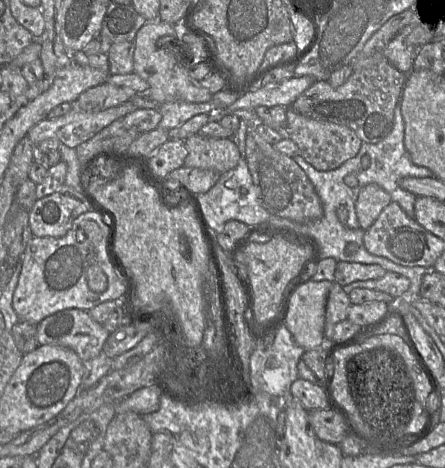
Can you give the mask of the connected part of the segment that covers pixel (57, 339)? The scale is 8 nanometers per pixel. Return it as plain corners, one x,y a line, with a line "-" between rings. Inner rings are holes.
66,309
43,319
37,325
37,341
39,345
56,345
74,351
81,361
97,357
103,349
109,332
93,320
87,311
81,309

